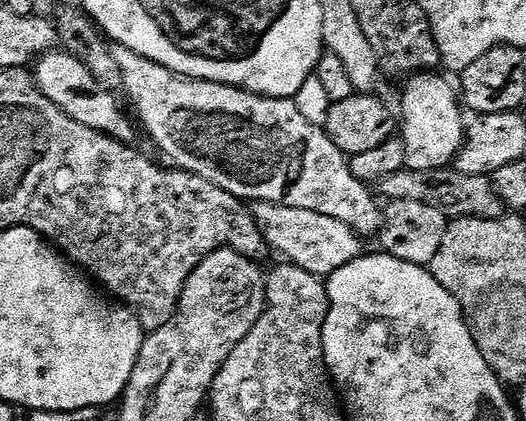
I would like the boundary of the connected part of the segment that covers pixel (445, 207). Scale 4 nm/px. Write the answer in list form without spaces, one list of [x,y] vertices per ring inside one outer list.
[[[447,167],[445,169],[433,169],[432,171],[412,171],[411,169],[401,169],[399,173],[390,173],[380,183],[382,189],[381,196],[387,202],[407,201],[408,203],[424,203],[428,207],[436,207],[447,219],[457,219],[460,217],[475,217],[476,219],[496,219],[507,216],[508,210],[506,202],[500,199],[500,195],[494,189],[494,182],[490,177],[480,175],[464,175],[460,170]]]

